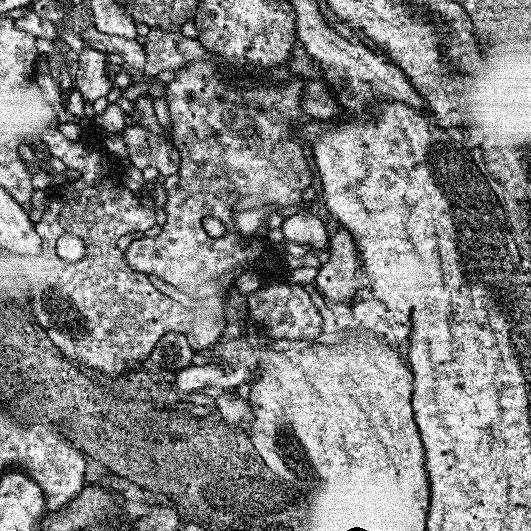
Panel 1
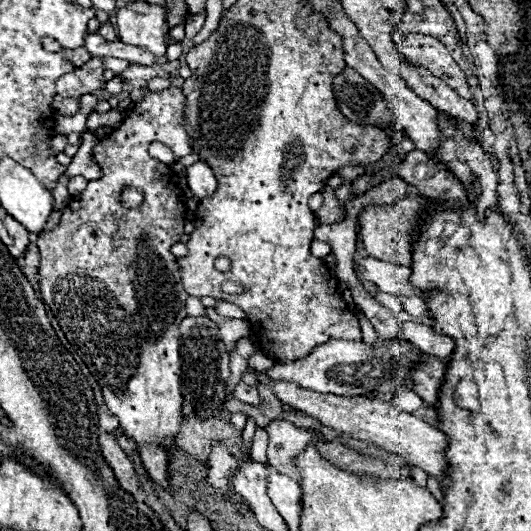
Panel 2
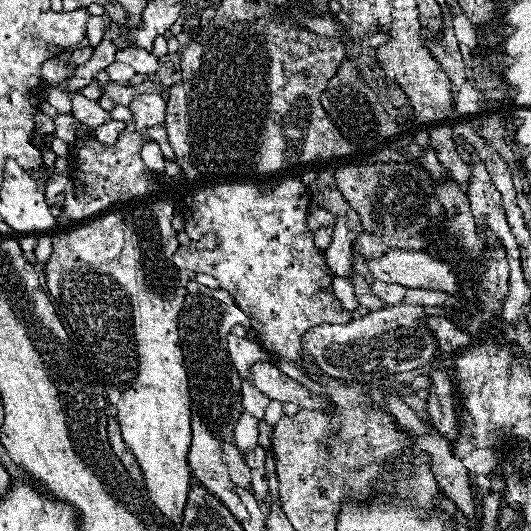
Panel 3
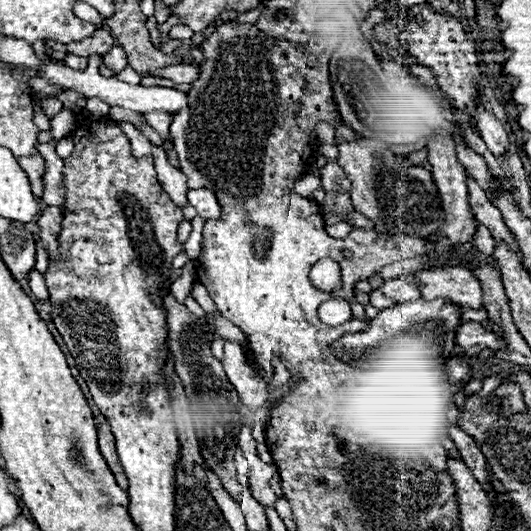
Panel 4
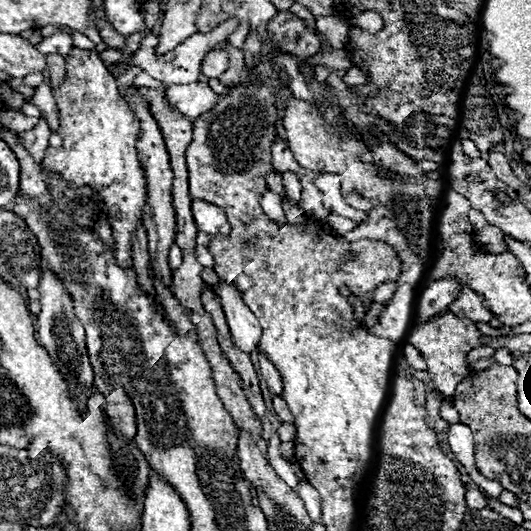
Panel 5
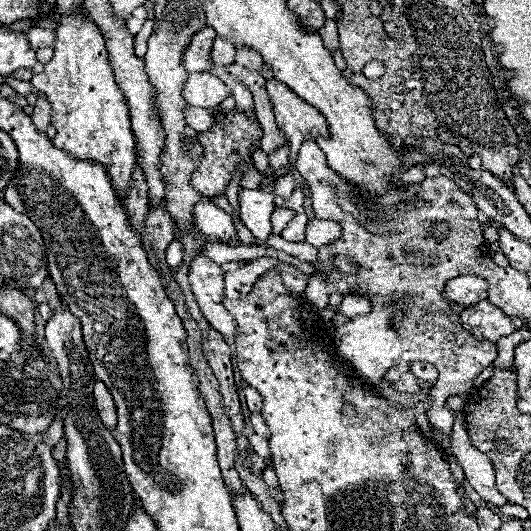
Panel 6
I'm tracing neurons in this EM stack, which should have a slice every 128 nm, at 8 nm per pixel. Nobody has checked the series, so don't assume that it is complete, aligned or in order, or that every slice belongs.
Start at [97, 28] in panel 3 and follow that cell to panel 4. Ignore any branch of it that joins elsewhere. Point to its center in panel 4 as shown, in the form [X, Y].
[137, 98]

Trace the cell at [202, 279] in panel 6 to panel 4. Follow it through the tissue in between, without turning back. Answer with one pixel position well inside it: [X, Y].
[253, 390]

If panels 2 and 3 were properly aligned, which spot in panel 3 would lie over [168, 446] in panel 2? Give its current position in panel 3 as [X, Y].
[174, 442]

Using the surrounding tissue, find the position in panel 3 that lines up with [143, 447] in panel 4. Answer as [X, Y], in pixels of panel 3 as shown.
[151, 432]

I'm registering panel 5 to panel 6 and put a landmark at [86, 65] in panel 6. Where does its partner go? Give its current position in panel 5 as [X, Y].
[85, 73]

